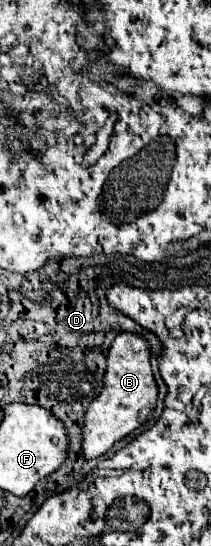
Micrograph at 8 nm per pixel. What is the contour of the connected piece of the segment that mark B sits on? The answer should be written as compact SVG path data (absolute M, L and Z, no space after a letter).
M131 331L119 333L107 353L105 387L101 395L87 407L85 427L83 427L83 449L81 449L83 455L87 459L105 455L117 441L143 427L155 411L157 397L159 389L151 369L149 341L139 333Z

